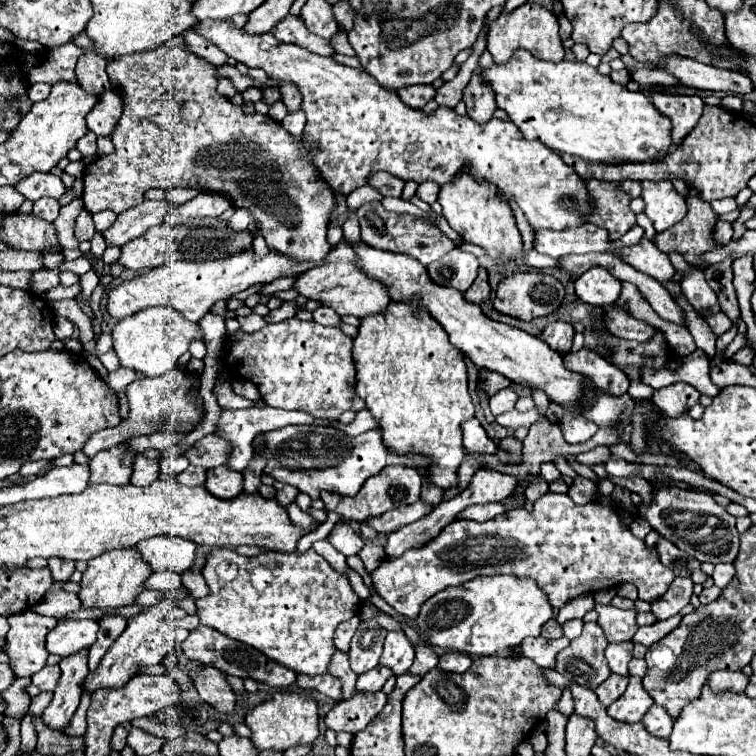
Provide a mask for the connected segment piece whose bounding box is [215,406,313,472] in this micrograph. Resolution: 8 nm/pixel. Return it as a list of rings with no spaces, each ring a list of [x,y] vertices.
[[[261,406],[261,408],[249,408],[249,410],[221,410],[221,416],[215,424],[215,434],[221,438],[227,438],[233,444],[233,452],[229,458],[229,466],[233,470],[245,470],[245,466],[249,464],[253,450],[251,450],[251,442],[259,432],[269,432],[269,430],[277,430],[289,424],[311,424],[313,418],[309,418],[309,414],[299,414],[299,412],[289,412],[289,410],[279,410],[279,408],[271,408],[271,406]]]

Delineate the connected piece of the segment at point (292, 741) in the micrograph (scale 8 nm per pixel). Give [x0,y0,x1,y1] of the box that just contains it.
[245,692,319,750]

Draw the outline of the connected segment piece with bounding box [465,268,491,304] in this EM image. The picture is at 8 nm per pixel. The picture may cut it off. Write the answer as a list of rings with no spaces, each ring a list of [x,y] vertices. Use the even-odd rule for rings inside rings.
[[[479,268],[479,274],[477,274],[471,290],[465,292],[465,298],[475,302],[475,304],[483,304],[483,302],[489,300],[489,292],[491,292],[491,288],[489,288],[489,282],[487,282],[487,270]]]

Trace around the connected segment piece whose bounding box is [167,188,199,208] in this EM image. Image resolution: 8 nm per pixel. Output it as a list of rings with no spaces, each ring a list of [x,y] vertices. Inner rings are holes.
[[[185,188],[183,190],[171,190],[171,192],[167,192],[167,200],[173,208],[177,208],[177,206],[185,204],[189,198],[193,198],[197,192],[199,190],[185,190]]]

